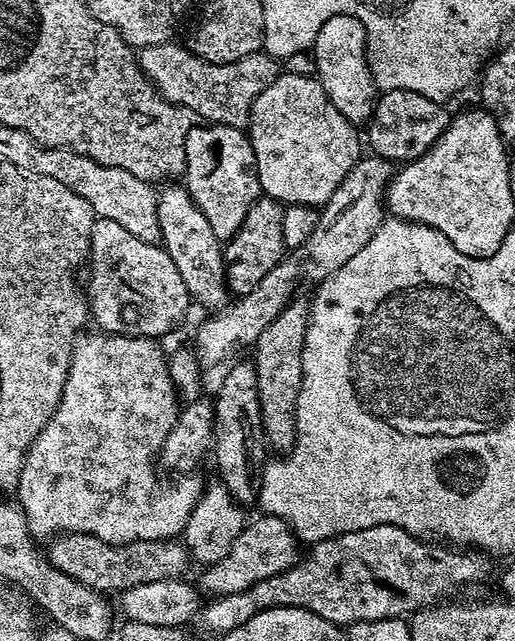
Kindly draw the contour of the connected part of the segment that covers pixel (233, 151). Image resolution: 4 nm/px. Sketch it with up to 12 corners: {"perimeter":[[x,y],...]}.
{"perimeter":[[241,129],[188,131],[182,180],[221,242],[262,194]]}

